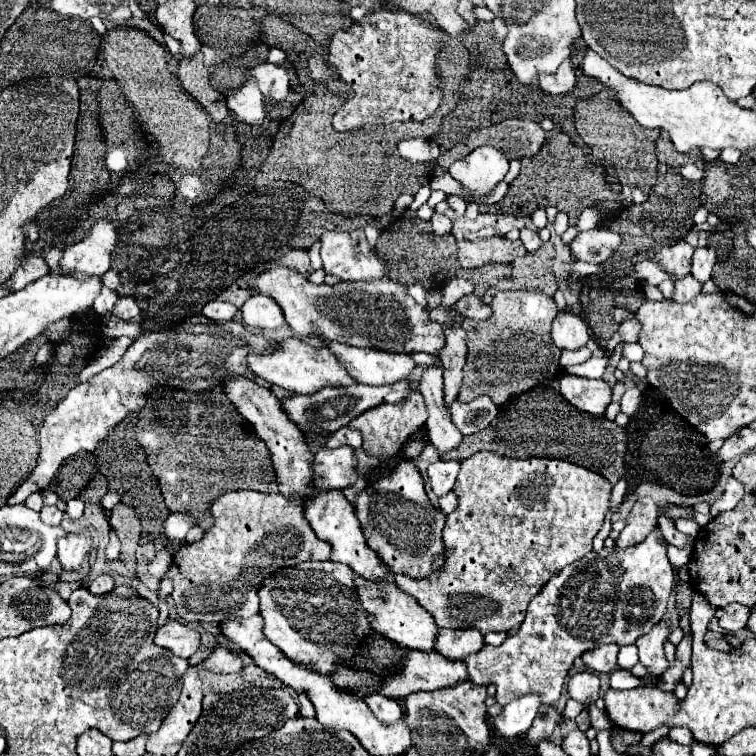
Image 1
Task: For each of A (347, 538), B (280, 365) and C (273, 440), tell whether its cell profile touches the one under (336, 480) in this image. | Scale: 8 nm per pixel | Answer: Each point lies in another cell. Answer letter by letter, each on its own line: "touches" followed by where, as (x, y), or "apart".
A: touches (327, 490)
B: apart
C: touches (312, 471)

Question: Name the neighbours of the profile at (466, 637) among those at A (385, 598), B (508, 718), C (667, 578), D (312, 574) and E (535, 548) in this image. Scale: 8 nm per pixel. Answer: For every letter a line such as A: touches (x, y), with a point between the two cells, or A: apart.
A: touches (435, 638)
B: apart
C: touches (474, 651)
D: apart
E: touches (463, 628)

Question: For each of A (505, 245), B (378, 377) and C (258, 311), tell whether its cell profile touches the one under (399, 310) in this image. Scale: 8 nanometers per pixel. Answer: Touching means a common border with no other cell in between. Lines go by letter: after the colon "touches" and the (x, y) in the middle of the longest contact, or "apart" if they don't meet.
A: apart
B: touches (366, 347)
C: touches (275, 301)

